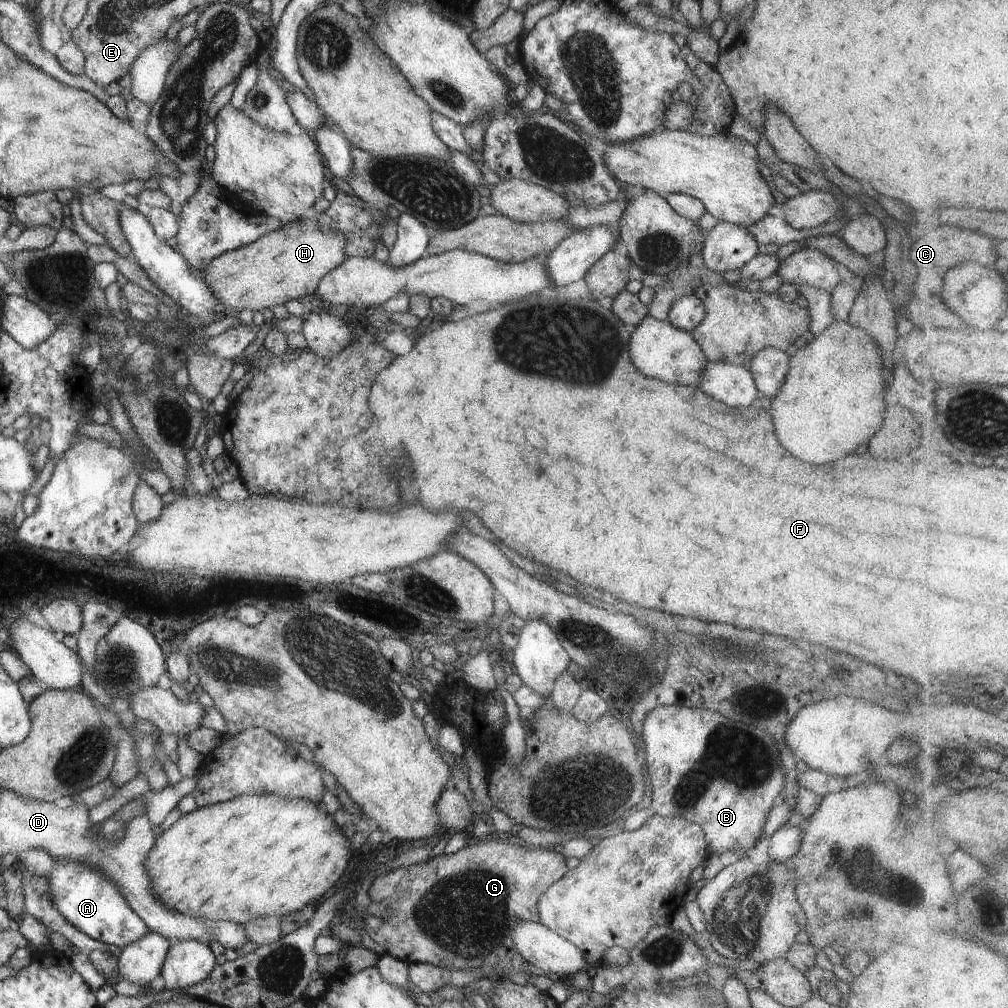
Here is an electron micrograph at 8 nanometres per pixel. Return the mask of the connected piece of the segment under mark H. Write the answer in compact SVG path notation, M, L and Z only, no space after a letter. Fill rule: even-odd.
M316 218L296 220L252 244L218 255L202 271L196 272L225 307L224 312L227 308L262 311L292 299L310 299L316 295L322 278L344 262L346 243L339 233L323 233Z

